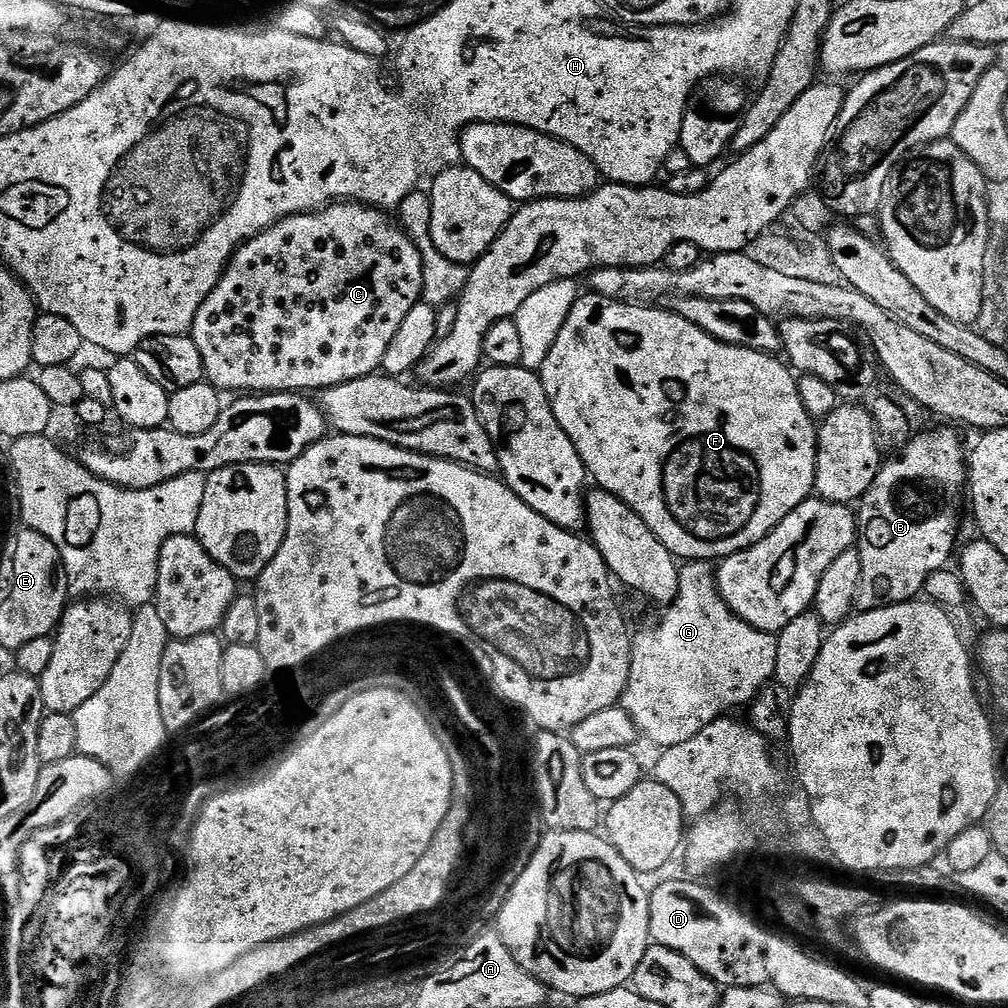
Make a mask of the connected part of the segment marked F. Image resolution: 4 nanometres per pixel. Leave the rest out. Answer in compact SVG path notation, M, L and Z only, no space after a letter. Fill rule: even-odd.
M595 294L581 295L580 299L574 302L574 306L570 310L570 318L566 318L566 326L562 326L562 330L550 350L550 354L546 354L546 362L538 370L538 375L542 386L546 390L546 398L550 398L550 406L554 410L554 418L558 418L558 426L562 426L562 430L566 430L570 442L574 442L574 450L578 450L578 454L584 463L584 469L588 472L589 477L593 481L597 480L600 483L597 485L603 491L614 494L619 500L626 502L626 506L630 506L630 510L634 510L634 514L638 514L638 518L642 518L642 522L646 522L646 526L650 526L650 530L656 535L658 542L662 542L662 546L666 546L666 550L670 550L677 561L706 560L719 562L725 556L732 556L736 552L746 551L750 545L756 544L763 536L769 536L782 522L782 518L786 518L786 514L793 512L803 500L807 500L813 495L816 487L818 424L817 421L812 419L811 414L806 410L806 406L802 406L802 394L798 394L798 386L796 385L797 377L794 375L793 369L783 359L777 358L770 352L759 352L758 350L750 350L742 346L730 346L726 342L718 342L718 338L706 334L706 330L698 330L698 326L694 326L694 322L686 322L686 318L682 318L676 312L669 312L663 307L660 307L661 309L656 307L660 306L645 306L640 302L611 300L605 296L597 296Z

